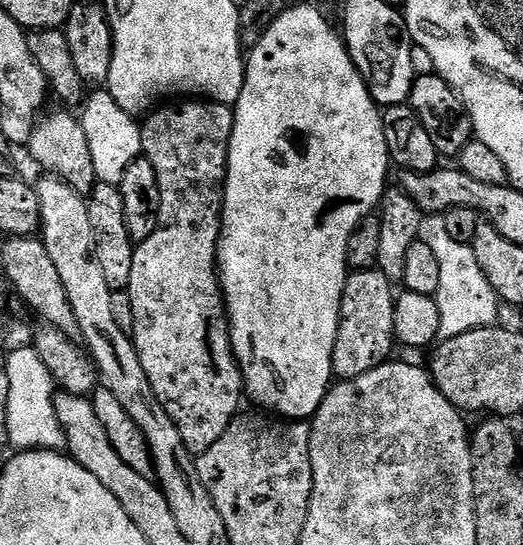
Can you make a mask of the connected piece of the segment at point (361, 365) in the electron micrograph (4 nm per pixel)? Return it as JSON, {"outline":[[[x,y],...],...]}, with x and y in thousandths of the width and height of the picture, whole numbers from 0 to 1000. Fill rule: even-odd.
{"outline":[[[706,492],[700,499],[677,497],[662,512],[656,547],[652,549],[652,589],[641,620],[637,644],[637,686],[646,699],[677,697],[702,686],[713,675],[738,666],[755,640],[755,528],[753,516],[742,514],[721,492]]]}

